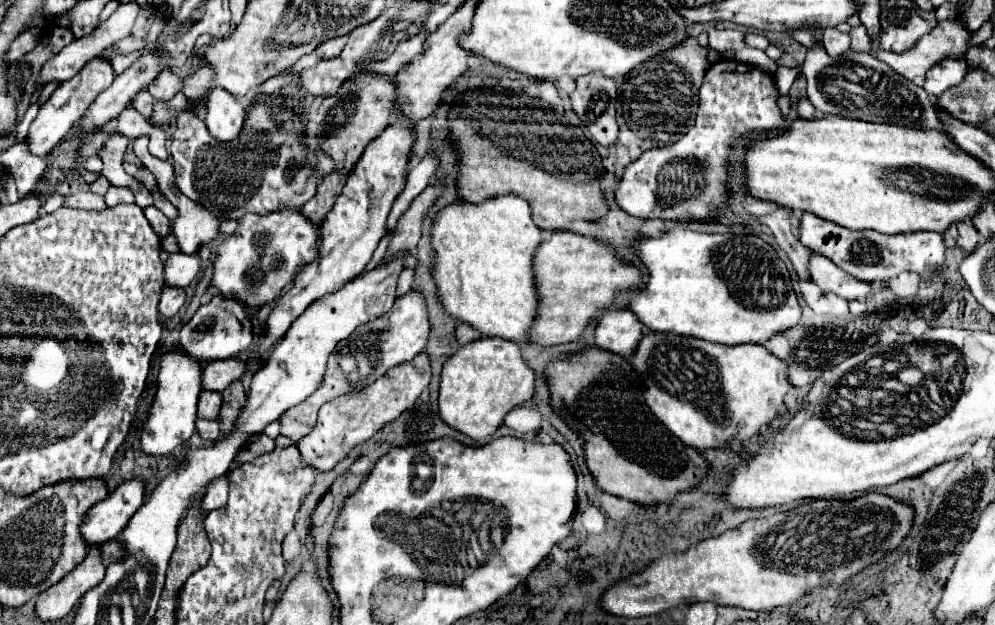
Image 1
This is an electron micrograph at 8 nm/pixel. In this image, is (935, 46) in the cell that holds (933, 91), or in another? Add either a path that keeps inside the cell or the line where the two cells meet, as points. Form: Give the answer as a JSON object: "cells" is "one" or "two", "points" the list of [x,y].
{"cells":"two","points":[[925,85],[926,77],[928,77],[929,70],[933,69],[933,66],[941,65],[941,62],[949,58],[960,60],[965,56]]}

